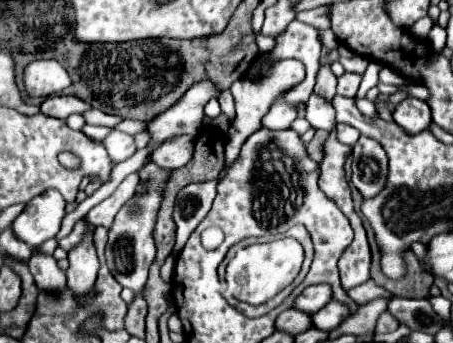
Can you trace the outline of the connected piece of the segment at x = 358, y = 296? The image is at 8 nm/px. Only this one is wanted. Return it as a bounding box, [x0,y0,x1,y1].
[347,279,391,305]

